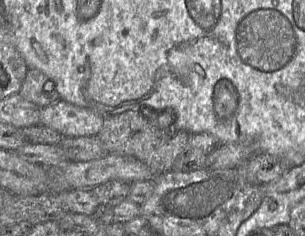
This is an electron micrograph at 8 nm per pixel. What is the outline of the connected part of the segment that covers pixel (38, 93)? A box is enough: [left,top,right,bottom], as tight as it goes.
[18,69,60,108]

